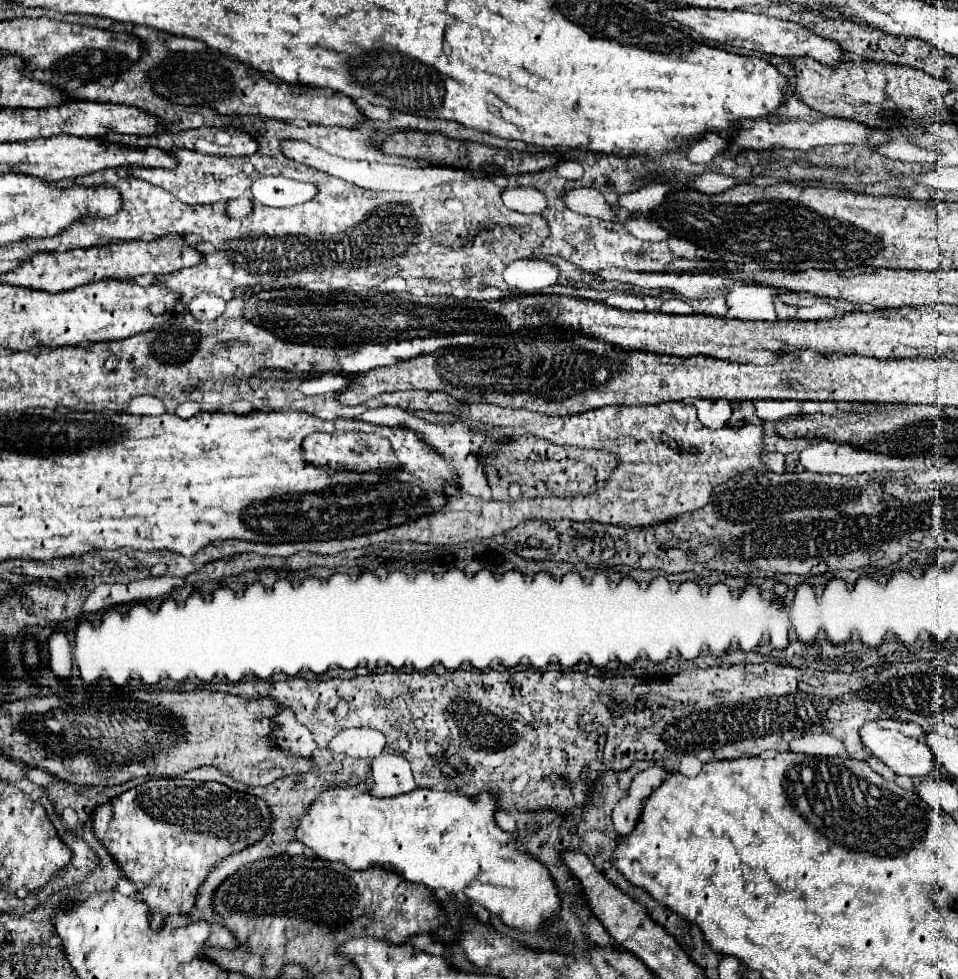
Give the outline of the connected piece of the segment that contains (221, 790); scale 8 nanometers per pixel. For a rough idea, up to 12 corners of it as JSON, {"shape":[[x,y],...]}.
{"shape":[[151,779],[93,809],[149,923],[267,833],[263,799]]}

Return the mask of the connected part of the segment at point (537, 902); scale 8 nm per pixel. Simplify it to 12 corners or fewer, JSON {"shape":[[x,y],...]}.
{"shape":[[323,791],[295,841],[539,933],[559,897],[495,795]]}

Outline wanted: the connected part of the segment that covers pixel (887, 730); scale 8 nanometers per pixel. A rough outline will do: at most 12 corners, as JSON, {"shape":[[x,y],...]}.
{"shape":[[873,719],[863,745],[895,775],[927,777],[935,757],[917,723]]}

